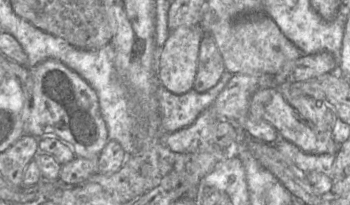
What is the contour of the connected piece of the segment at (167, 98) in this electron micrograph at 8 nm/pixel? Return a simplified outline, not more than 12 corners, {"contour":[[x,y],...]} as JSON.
{"contour":[[232,76],[203,93],[176,95],[159,85],[156,96],[163,132],[193,124]]}

